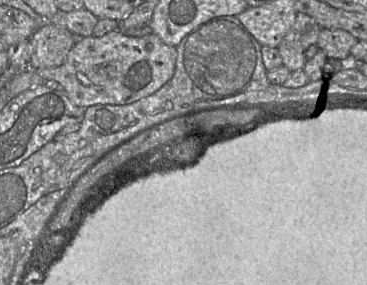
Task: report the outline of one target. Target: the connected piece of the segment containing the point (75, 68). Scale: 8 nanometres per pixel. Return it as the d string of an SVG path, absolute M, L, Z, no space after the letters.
M114 30L102 37L76 38L61 66L34 70L44 80L56 80L62 84L68 98L77 106L133 103L159 90L175 73L176 47L166 44L154 33L133 37Z

